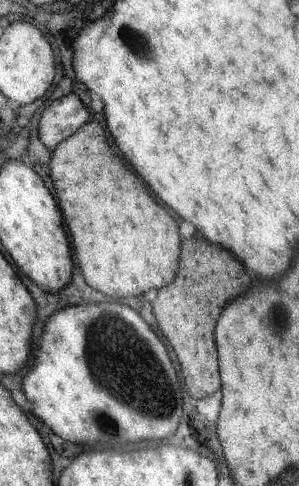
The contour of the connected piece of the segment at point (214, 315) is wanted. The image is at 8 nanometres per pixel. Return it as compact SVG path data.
M192 236L188 240L182 240L182 256L178 258L178 274L168 286L162 286L156 292L156 298L152 300L152 312L156 318L156 324L162 332L162 336L171 344L176 360L180 365L184 388L192 398L210 396L220 388L218 378L218 364L216 364L216 344L213 336L213 328L217 324L218 312L222 312L222 306L234 298L236 294L244 292L248 288L248 270L236 260L236 256L222 246L206 242L202 236Z

